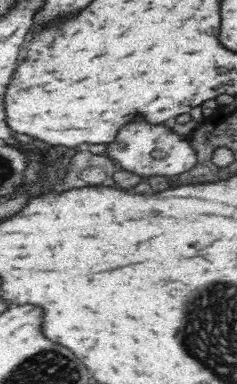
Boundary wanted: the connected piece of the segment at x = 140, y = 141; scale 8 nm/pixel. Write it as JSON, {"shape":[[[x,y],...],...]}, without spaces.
{"shape":[[[133,119],[127,127],[121,127],[117,139],[107,144],[106,155],[119,169],[140,175],[176,176],[191,171],[197,163],[195,148],[191,146],[188,135],[174,133],[163,125],[151,125],[143,120]]]}

